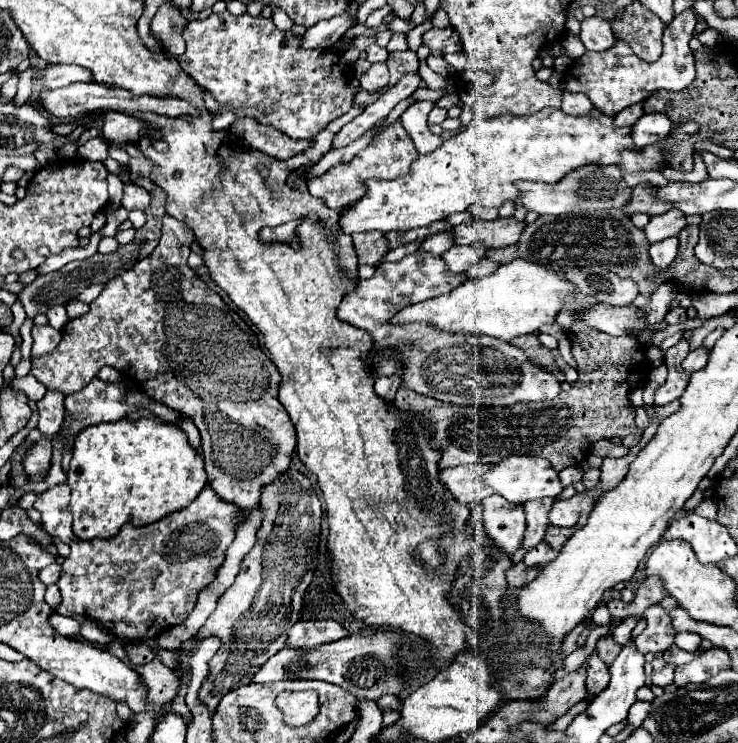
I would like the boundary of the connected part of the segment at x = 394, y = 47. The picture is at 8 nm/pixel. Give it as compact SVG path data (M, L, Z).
M395 33L386 47L388 53L393 51L404 51L408 49L406 34Z

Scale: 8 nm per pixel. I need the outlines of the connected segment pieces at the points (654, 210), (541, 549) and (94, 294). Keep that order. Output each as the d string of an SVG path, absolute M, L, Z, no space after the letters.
M646 184L634 186L632 198L622 208L622 212L628 214L628 216L638 214L638 212L648 214L648 216L656 216L656 214L664 214L668 210L670 210L670 206L666 206L666 202L650 202L650 198L646 198Z
M538 544L534 550L530 550L530 552L526 552L526 556L524 556L524 564L526 566L538 566L538 564L542 564L542 562L548 562L550 558L554 558L554 550L548 546L548 544Z
M92 284L87 287L82 293L77 296L77 299L90 304L93 300L95 300L102 292L104 288L104 284Z

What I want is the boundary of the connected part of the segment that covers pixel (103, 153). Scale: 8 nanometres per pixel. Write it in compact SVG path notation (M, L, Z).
M95 137L79 146L77 156L90 161L102 161L108 157L108 145L105 139Z

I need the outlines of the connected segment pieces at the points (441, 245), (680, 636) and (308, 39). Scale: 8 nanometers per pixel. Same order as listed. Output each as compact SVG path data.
M442 232L442 234L434 234L434 236L430 236L430 240L422 242L418 250L420 252L428 252L428 254L442 254L450 246L454 246L452 234L450 232Z
M678 632L674 641L679 648L691 653L698 650L701 642L702 638L698 634L691 632Z
M346 12L340 16L334 16L326 22L318 22L316 26L308 28L306 34L302 36L302 48L304 50L314 50L314 48L330 48L334 46L342 34L354 24L352 16L348 16Z

